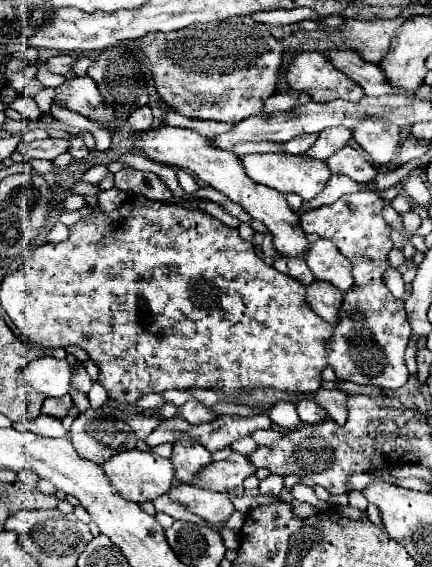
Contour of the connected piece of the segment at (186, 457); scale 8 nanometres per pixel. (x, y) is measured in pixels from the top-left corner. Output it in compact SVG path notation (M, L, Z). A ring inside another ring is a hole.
M180 439L174 443L172 463L176 469L176 479L190 481L202 467L212 463L212 459L210 451L206 451L206 447L200 443L194 443L192 439Z

